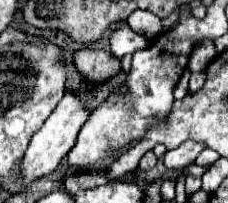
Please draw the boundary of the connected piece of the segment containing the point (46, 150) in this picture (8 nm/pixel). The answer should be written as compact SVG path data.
M67 92L63 96L63 100L57 104L57 108L51 112L51 116L45 120L43 128L31 138L29 148L21 160L21 166L19 166L19 184L29 186L35 178L47 176L53 170L57 170L61 160L75 146L77 134L79 134L81 126L87 122L87 118L89 118L89 110L85 108L85 102L81 102L73 92Z

